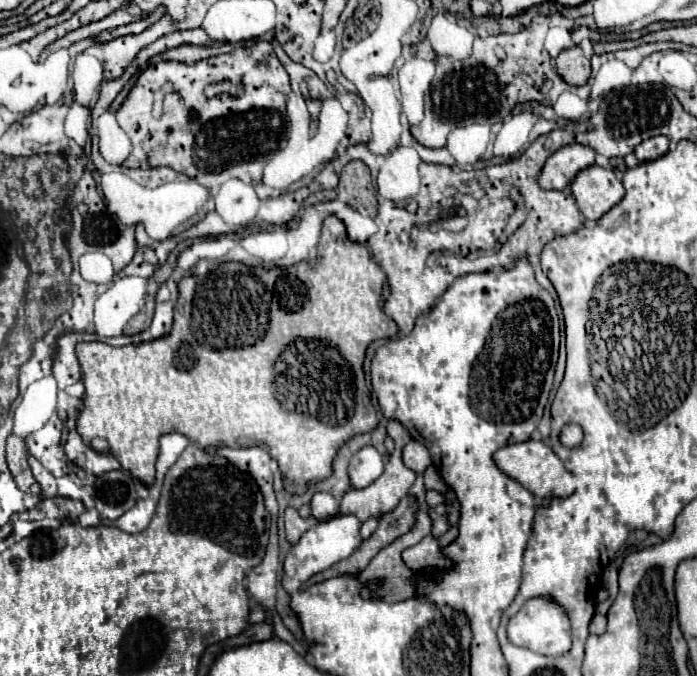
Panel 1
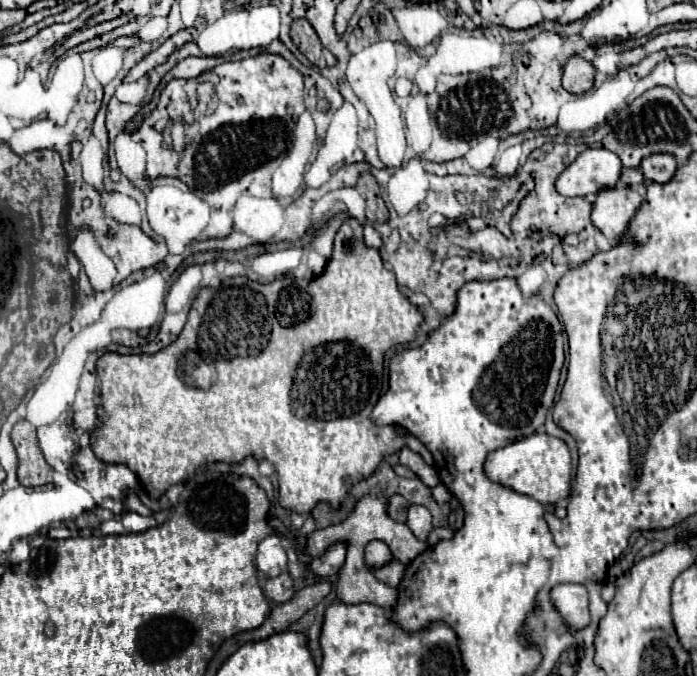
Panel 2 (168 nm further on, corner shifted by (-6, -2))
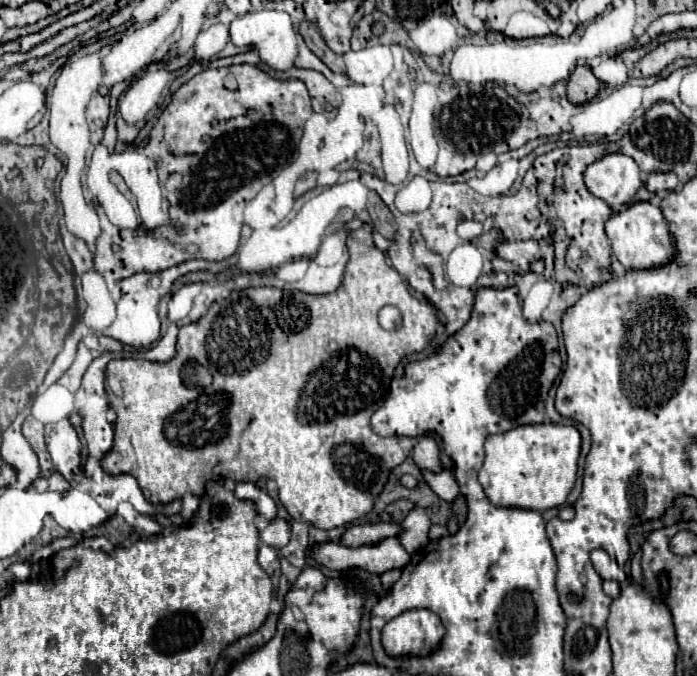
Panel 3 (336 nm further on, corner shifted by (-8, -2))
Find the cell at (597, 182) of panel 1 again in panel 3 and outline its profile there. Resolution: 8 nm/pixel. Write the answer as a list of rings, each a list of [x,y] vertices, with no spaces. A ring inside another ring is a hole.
[[[633,202],[621,212],[613,212],[611,218],[605,222],[605,234],[611,240],[611,248],[617,260],[627,268],[651,268],[671,260],[673,256],[673,242],[667,230],[667,222],[657,206],[651,202]]]

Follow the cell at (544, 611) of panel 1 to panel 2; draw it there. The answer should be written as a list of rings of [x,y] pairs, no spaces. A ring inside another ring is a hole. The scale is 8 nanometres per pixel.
[[[557,584],[551,590],[553,604],[569,622],[569,626],[587,626],[589,624],[589,598],[587,590],[581,584]]]

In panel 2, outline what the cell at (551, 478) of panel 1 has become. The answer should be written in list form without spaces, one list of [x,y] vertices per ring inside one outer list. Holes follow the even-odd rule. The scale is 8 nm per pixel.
[[[531,434],[487,454],[485,476],[517,494],[535,498],[541,504],[557,504],[571,490],[571,454],[561,438],[549,434]]]

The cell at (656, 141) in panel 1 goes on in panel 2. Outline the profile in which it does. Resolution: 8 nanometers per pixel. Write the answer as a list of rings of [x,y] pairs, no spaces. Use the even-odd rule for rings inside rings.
[[[653,154],[641,162],[641,172],[645,180],[665,184],[675,176],[677,160],[671,154]]]

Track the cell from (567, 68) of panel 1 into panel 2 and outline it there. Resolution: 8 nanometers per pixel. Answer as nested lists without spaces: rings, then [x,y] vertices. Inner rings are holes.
[[[573,56],[563,66],[563,88],[571,94],[583,94],[593,88],[595,68],[581,56]]]

